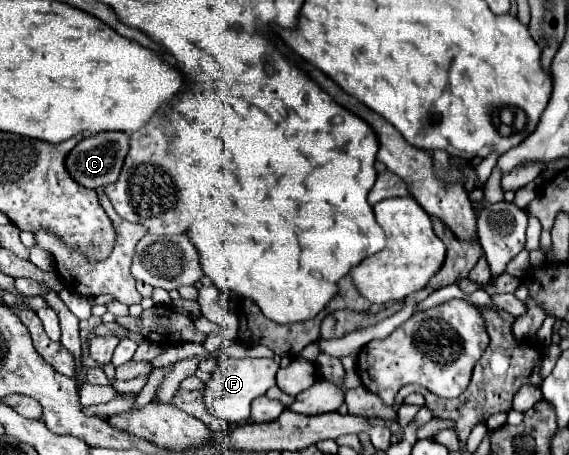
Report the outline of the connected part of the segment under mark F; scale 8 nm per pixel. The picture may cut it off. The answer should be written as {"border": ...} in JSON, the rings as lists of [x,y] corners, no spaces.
{"border":[[[219,356],[217,368],[211,374],[211,380],[205,384],[203,400],[207,404],[207,410],[225,420],[225,422],[247,422],[251,412],[251,402],[257,396],[263,396],[271,386],[275,386],[275,374],[280,365],[275,364],[272,358],[231,358],[231,356]]]}

